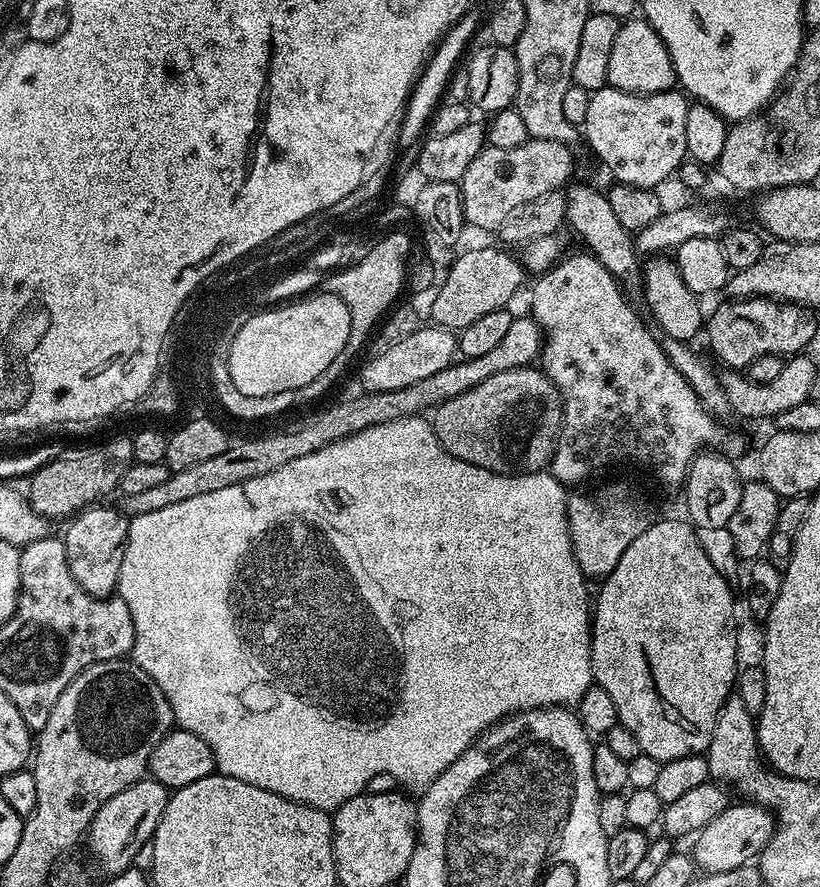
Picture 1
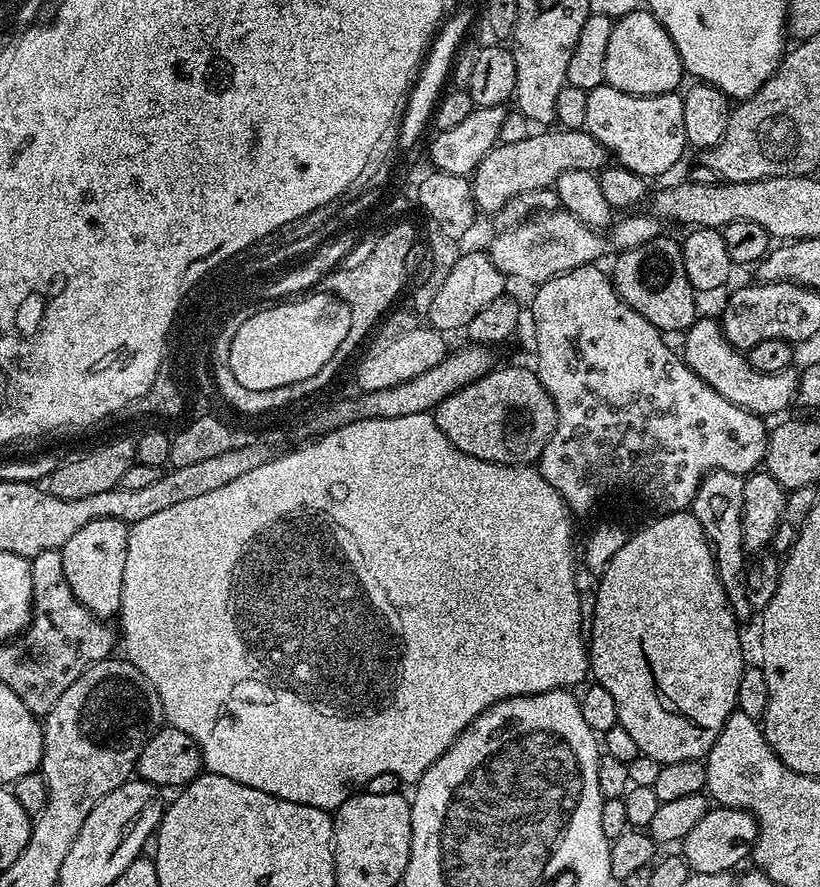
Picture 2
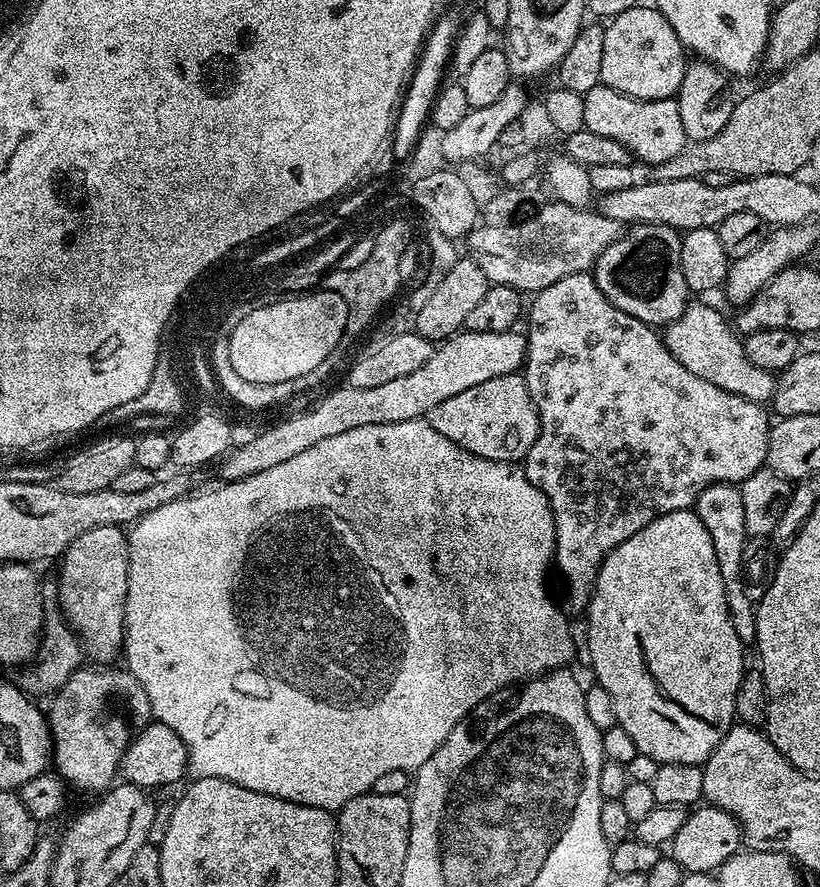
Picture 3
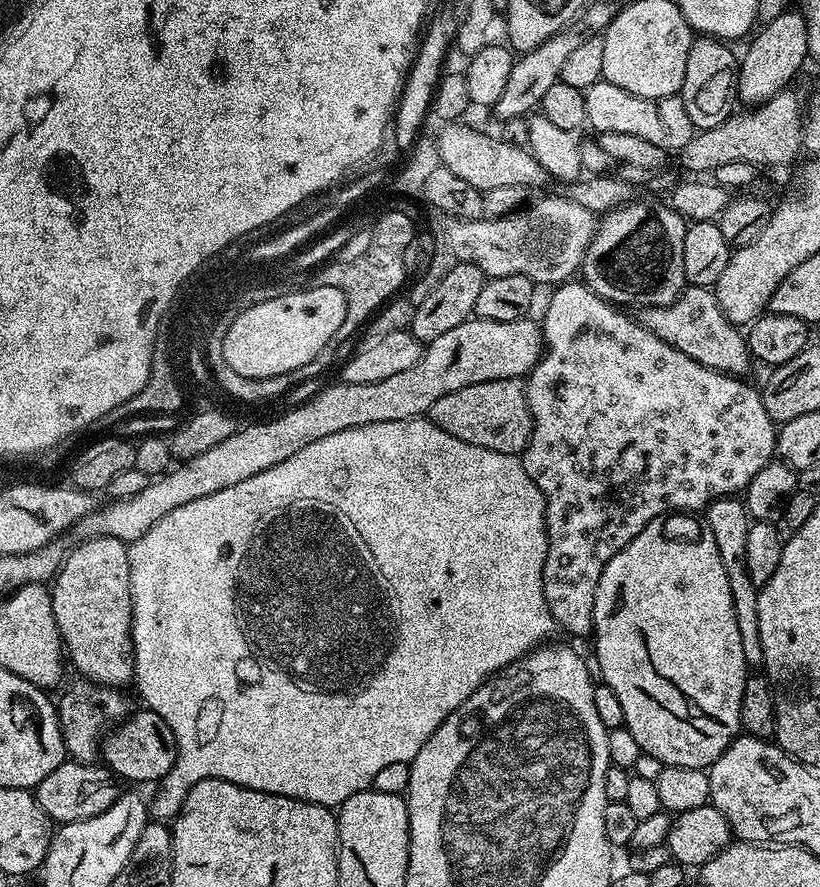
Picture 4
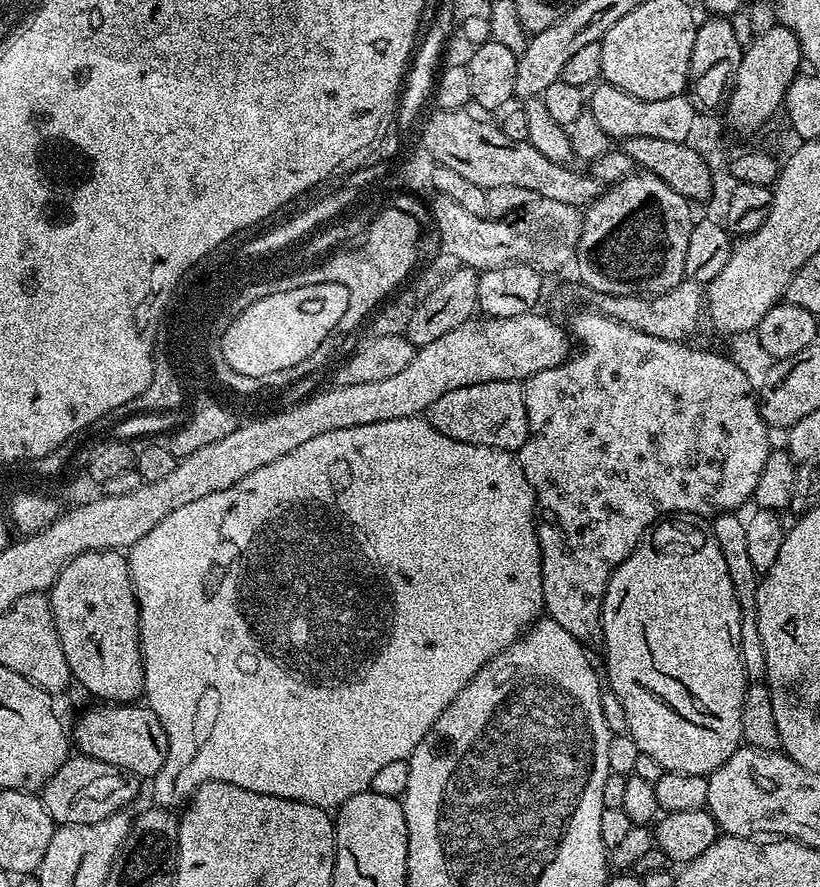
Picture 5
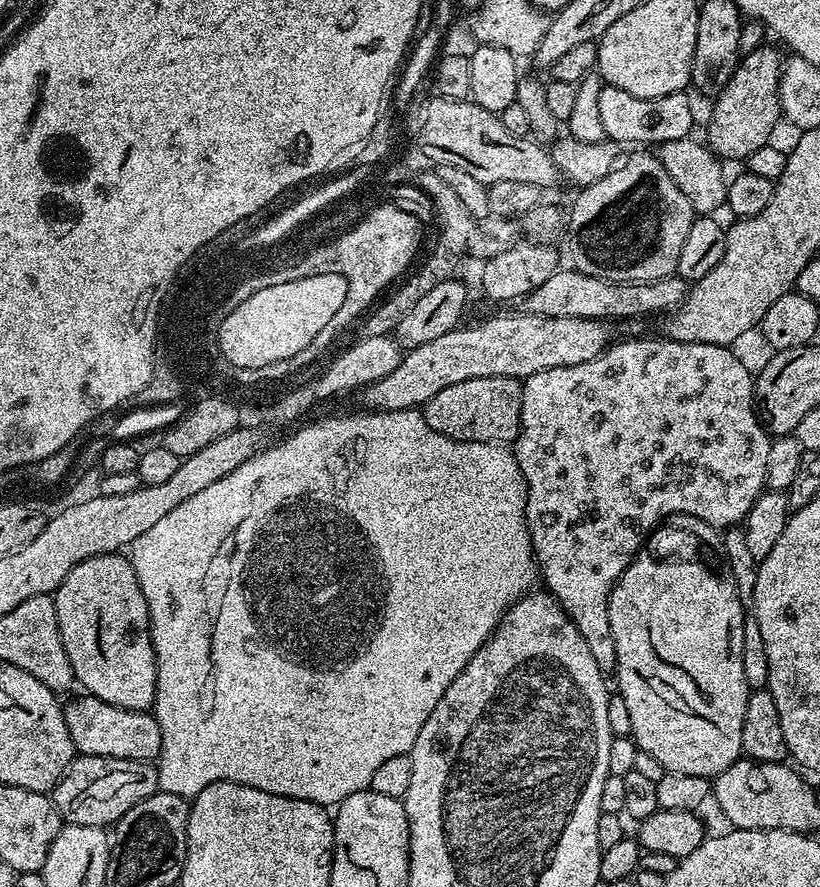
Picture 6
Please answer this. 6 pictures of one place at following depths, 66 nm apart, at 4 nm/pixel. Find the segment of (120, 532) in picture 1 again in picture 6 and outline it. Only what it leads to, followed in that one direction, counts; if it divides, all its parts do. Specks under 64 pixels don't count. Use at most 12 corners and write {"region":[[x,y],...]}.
{"region":[[131,559],[78,562],[56,587],[76,684],[135,712],[156,655]]}

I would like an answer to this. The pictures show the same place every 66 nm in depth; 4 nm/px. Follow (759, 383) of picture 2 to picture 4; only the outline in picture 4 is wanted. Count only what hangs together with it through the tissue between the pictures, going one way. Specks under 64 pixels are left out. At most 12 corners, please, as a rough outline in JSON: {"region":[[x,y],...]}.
{"region":[[712,288],[641,307],[639,323],[694,362],[737,378],[745,333]]}

